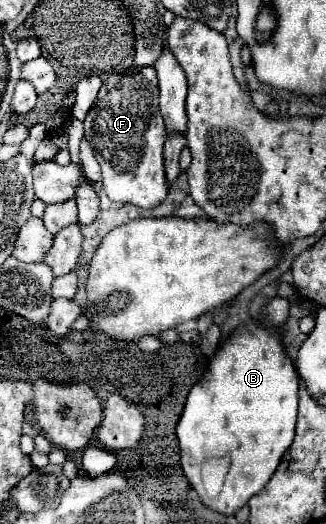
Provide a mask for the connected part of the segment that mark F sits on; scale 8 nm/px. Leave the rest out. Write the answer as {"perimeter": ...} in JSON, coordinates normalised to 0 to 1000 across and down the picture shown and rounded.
{"perimeter":[[[402,128],[383,139],[334,143],[255,231],[255,246],[310,315],[316,361],[340,384],[457,399],[512,376],[518,349],[500,323],[500,273],[512,254],[488,216],[488,170],[469,128]]]}

